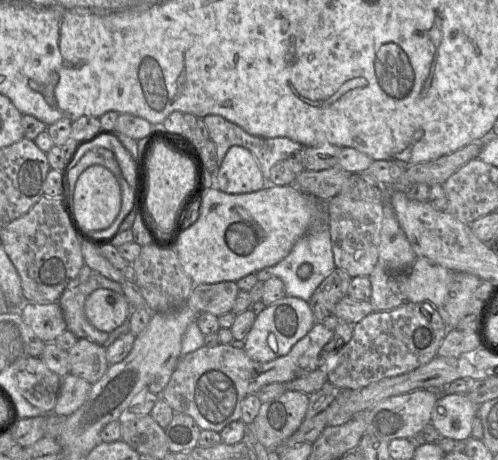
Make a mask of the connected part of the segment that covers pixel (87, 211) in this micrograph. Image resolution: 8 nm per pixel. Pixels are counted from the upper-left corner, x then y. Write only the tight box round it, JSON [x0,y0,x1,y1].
[73,165,121,234]

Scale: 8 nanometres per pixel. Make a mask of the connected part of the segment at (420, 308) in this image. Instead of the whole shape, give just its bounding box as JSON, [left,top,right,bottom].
[321,302,446,389]

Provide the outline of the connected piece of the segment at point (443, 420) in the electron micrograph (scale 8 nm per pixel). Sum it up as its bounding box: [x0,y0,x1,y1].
[430,393,477,441]

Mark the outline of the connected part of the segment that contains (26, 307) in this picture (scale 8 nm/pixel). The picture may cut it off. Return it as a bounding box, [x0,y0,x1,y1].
[20,302,67,343]

